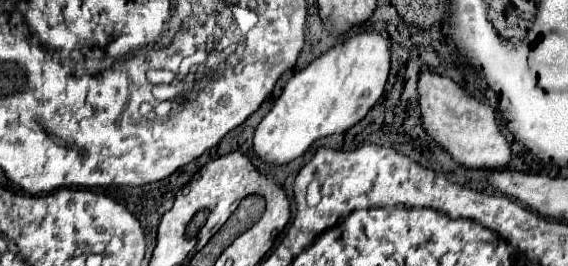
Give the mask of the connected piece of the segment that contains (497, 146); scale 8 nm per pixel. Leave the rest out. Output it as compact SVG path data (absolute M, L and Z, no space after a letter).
M429 69L419 71L417 93L425 133L435 143L439 143L453 157L455 163L475 169L495 169L509 163L511 149L499 131L493 109L487 103L469 97L449 77L441 77Z

